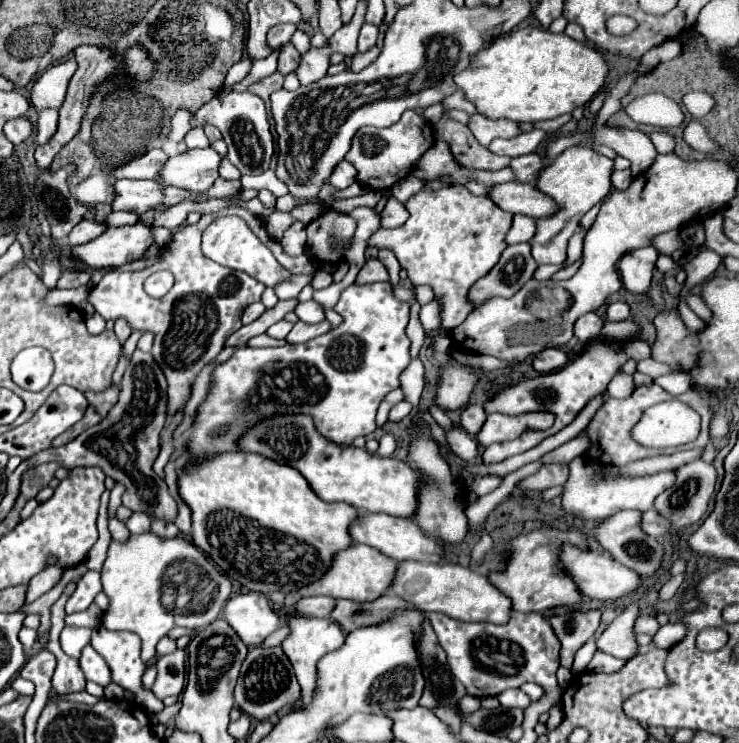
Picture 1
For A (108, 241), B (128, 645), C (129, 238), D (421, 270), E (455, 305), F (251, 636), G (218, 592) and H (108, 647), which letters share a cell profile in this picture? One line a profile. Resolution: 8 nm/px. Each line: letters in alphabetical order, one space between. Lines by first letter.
A C
B H
D E
F
G

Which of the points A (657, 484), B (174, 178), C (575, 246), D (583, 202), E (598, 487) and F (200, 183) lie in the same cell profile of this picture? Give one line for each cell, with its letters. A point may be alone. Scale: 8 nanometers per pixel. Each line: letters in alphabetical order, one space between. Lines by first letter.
A E
B F
C
D

